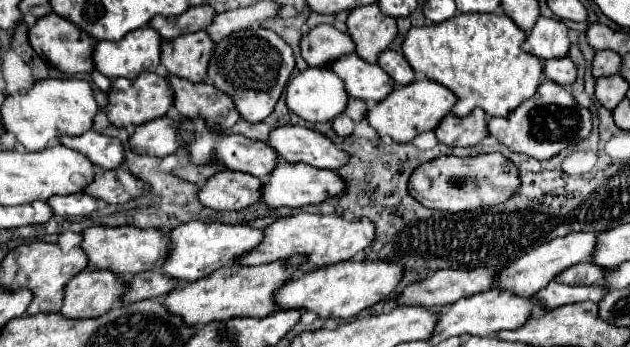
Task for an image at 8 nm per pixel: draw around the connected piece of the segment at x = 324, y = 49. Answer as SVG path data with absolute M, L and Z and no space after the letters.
M319 24L307 36L303 36L303 40L301 40L301 52L303 52L303 58L307 60L309 66L331 66L337 58L355 52L355 44L353 44L353 40L351 40L349 34L339 32L335 26L331 26L331 24Z

